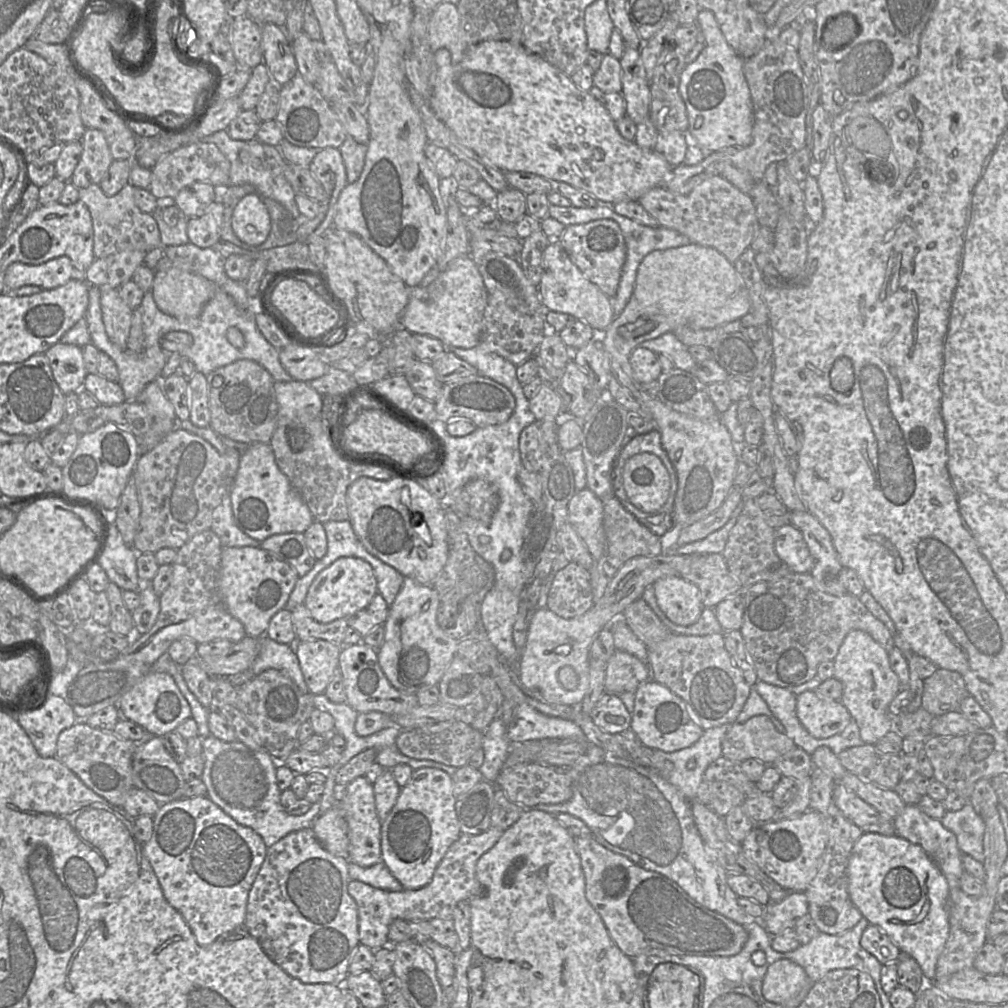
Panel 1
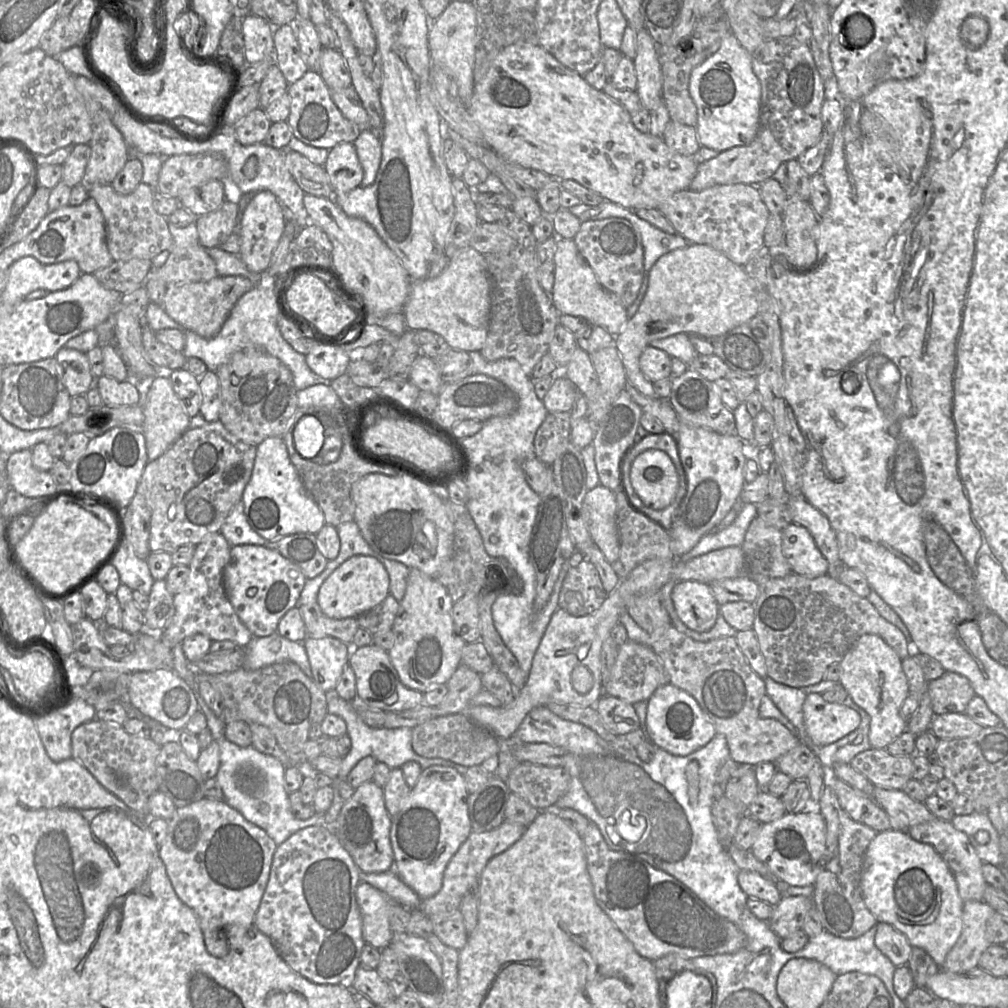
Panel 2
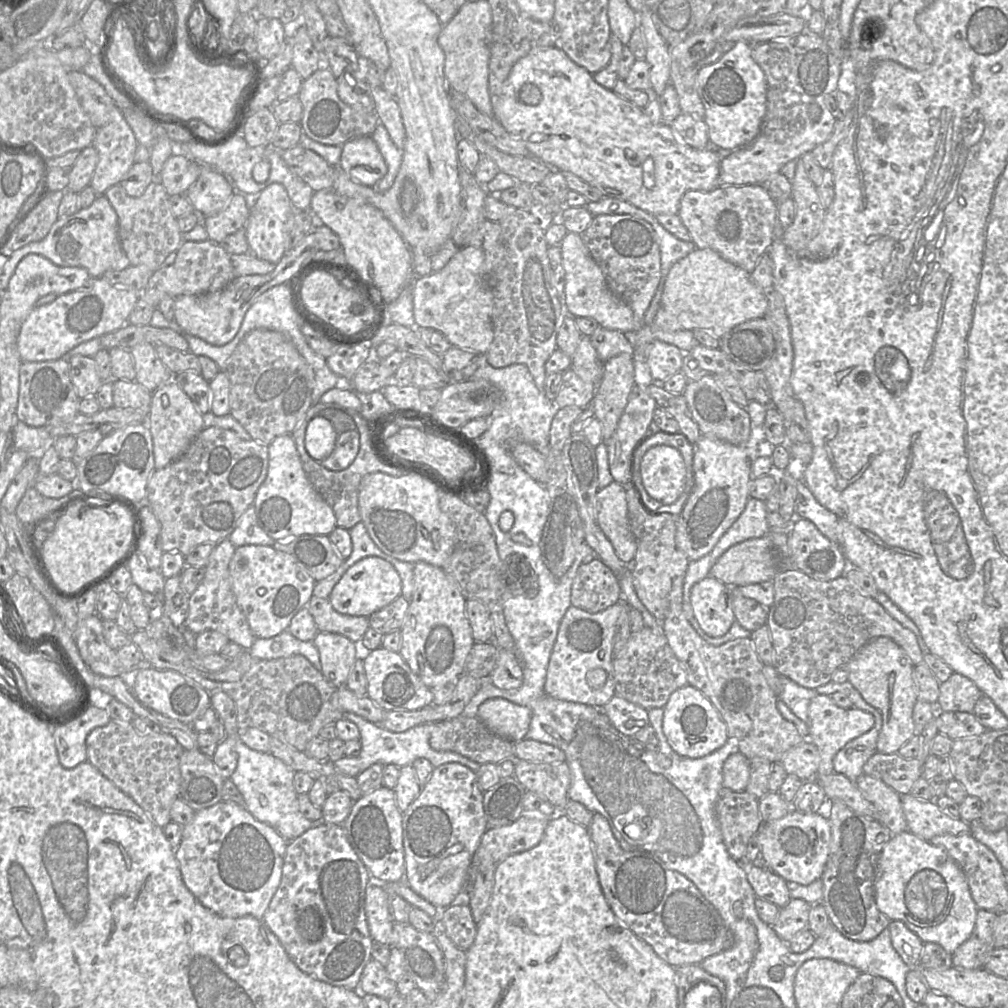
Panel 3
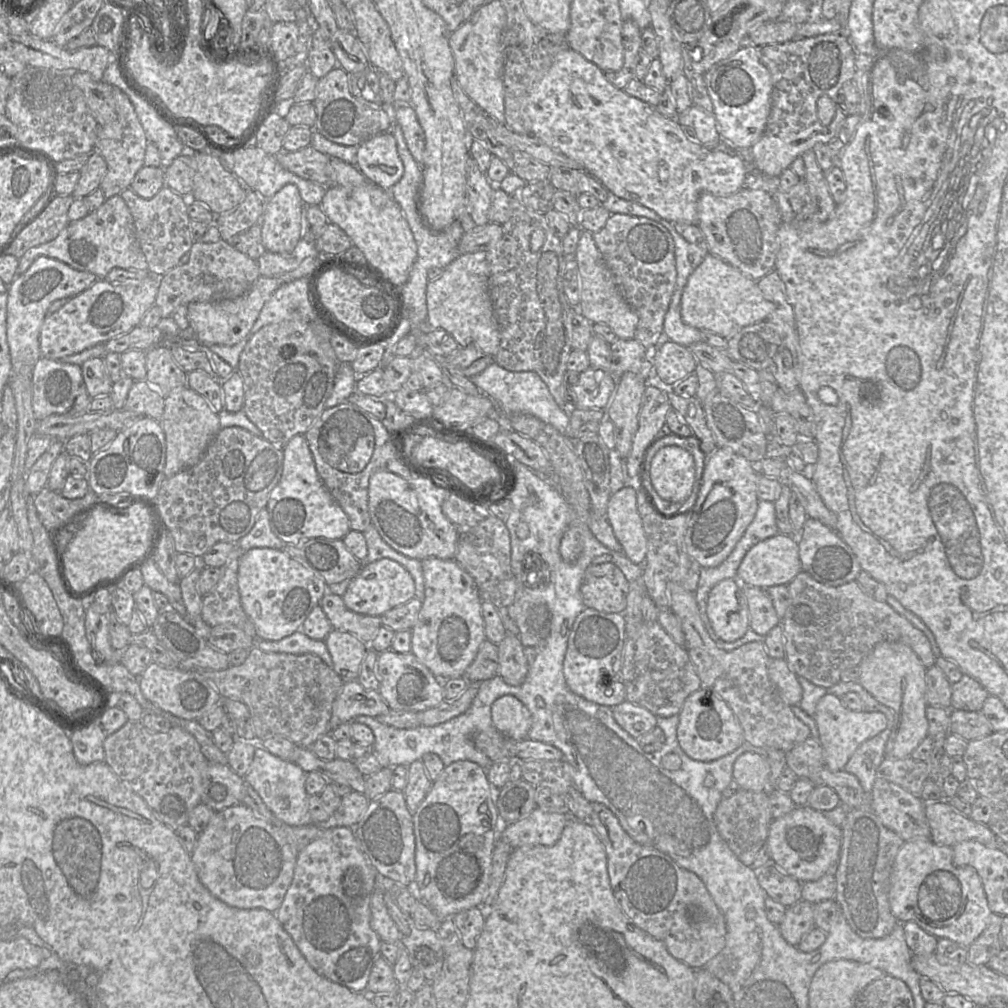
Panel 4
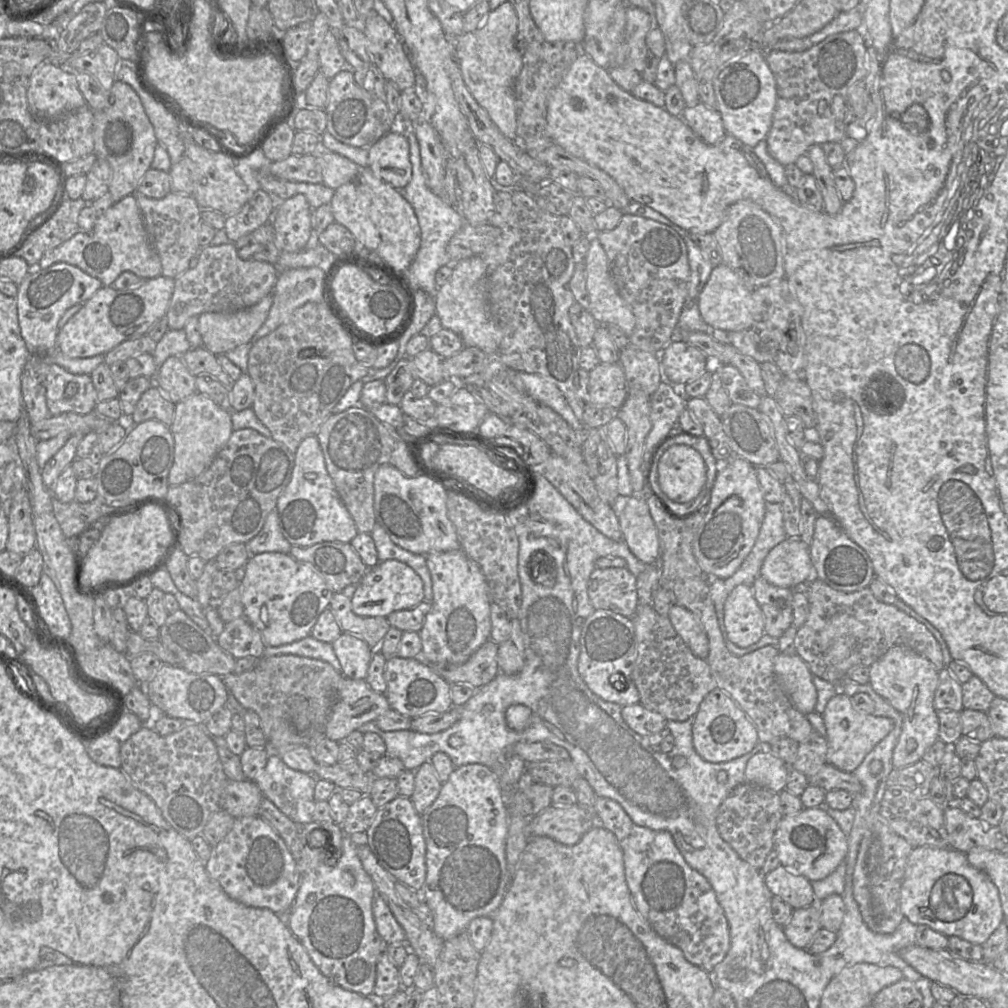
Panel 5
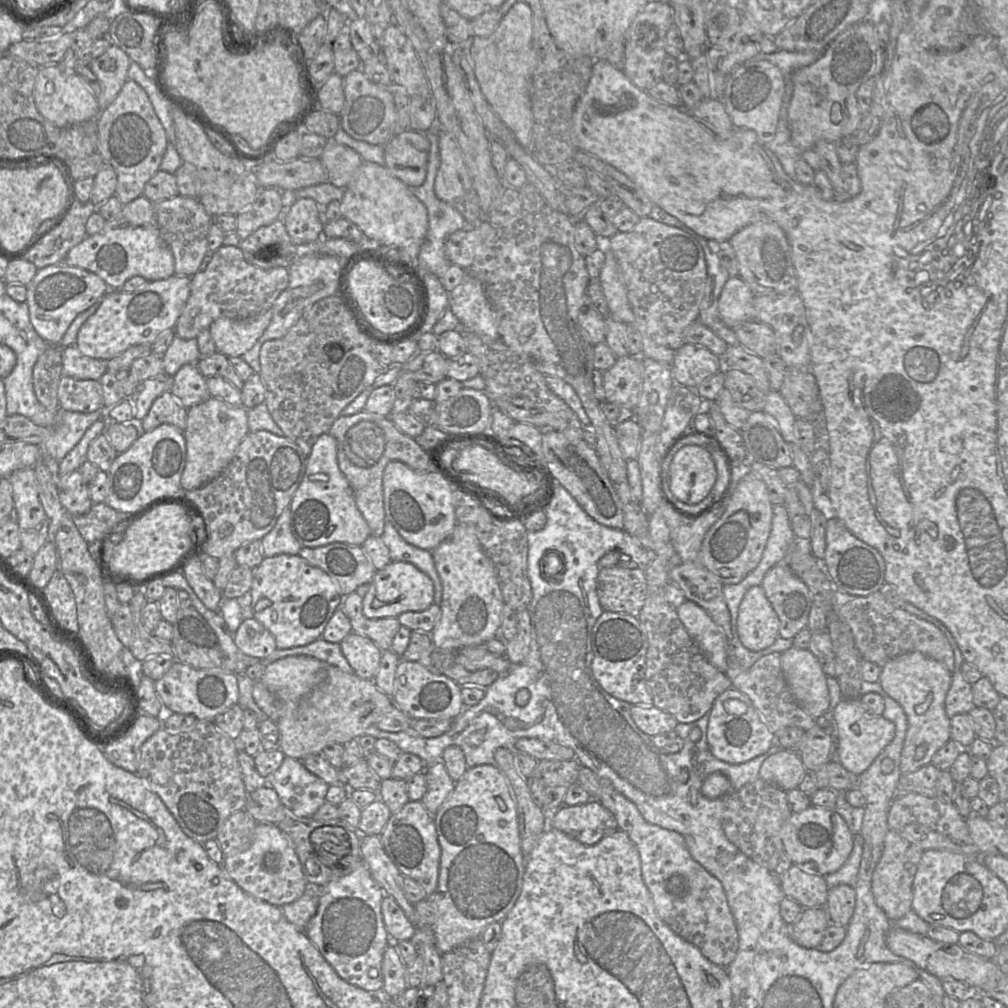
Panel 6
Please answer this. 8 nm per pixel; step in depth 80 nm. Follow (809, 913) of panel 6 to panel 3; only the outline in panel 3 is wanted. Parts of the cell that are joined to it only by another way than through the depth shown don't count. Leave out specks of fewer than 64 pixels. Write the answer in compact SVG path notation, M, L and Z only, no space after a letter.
M791 899L780 908L779 915L772 925L778 936L784 941L791 941L796 935L807 929L811 904L803 899Z

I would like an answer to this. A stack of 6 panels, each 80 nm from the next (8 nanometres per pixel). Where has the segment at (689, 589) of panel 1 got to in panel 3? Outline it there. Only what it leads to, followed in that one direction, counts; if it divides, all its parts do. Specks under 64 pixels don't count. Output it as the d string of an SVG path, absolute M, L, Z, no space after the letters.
M712 577L690 589L689 603L698 626L711 637L725 635L735 623L732 588Z

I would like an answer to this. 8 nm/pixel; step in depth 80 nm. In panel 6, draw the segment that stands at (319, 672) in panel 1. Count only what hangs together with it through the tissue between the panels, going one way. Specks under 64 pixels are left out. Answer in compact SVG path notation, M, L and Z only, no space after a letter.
M351 633L340 643L341 651L358 677L373 680L382 650L369 638Z

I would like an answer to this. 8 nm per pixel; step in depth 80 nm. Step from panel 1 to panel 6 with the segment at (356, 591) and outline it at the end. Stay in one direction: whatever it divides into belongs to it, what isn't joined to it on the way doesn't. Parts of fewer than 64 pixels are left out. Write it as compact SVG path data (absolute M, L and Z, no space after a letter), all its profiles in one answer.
M391 561L383 569L377 570L363 596L363 614L370 619L398 617L405 612L423 611L434 603L434 585L431 578L415 565L403 561Z

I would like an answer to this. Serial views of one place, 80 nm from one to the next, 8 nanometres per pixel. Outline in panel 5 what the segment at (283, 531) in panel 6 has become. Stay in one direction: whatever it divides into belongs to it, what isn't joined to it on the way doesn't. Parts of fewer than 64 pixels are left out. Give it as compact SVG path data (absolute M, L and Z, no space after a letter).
M274 510L267 516L260 532L245 545L251 555L264 552L289 554L292 548L292 545L281 533L277 513Z

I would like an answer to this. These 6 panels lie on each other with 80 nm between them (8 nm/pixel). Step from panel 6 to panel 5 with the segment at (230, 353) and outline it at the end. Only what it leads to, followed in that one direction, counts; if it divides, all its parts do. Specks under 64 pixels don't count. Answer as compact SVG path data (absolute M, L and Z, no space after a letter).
M272 295L257 304L233 312L206 312L196 317L203 348L214 355L224 355L251 341L266 321Z

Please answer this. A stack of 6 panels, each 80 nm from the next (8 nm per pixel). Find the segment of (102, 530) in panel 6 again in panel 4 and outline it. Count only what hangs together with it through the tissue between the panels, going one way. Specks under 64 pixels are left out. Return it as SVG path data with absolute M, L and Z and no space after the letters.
M46 488L32 497L32 503L44 527L51 533L55 533L85 518L92 509L108 505L99 499L92 491L83 498L66 499Z

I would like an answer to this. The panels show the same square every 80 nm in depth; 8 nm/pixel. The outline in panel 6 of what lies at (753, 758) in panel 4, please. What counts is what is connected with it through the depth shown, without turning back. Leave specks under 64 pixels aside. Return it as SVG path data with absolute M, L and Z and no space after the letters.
M780 750L762 763L759 779L788 792L797 789L807 773L799 753Z

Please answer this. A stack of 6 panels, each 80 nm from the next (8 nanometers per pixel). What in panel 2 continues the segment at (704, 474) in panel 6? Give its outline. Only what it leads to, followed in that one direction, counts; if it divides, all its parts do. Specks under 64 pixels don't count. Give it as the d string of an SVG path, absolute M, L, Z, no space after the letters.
M658 449L638 455L630 465L630 483L644 506L660 510L676 497L680 478L670 456Z

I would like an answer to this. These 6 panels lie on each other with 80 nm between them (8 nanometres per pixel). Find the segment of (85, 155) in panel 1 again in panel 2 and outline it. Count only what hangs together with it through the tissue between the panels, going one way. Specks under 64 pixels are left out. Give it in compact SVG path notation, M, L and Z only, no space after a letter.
M105 121L93 125L92 138L89 142L89 146L91 148L91 156L80 183L88 191L98 185L111 184L116 175L129 160L129 146L122 133L112 121Z

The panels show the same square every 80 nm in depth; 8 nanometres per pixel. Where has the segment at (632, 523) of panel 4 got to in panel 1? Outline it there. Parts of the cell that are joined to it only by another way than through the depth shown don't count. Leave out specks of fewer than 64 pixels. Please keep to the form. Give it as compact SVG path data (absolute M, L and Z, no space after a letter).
M588 488L577 492L569 503L570 522L585 541L590 552L601 560L606 553L603 516L603 502Z

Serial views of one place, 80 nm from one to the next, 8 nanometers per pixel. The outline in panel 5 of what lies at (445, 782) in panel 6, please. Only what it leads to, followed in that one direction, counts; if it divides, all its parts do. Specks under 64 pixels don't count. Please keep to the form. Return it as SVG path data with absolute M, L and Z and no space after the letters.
M424 763L416 771L415 786L409 798L416 811L422 814L438 797L442 782L439 780L435 767L430 763Z

